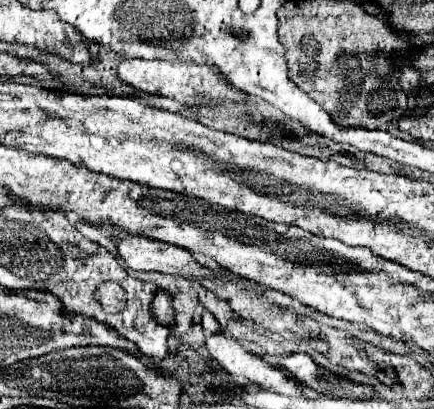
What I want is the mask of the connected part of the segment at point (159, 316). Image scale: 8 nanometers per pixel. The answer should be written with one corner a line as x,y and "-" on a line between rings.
159,291
153,299
153,315
161,325
173,327
173,311
171,311
171,297
163,291

